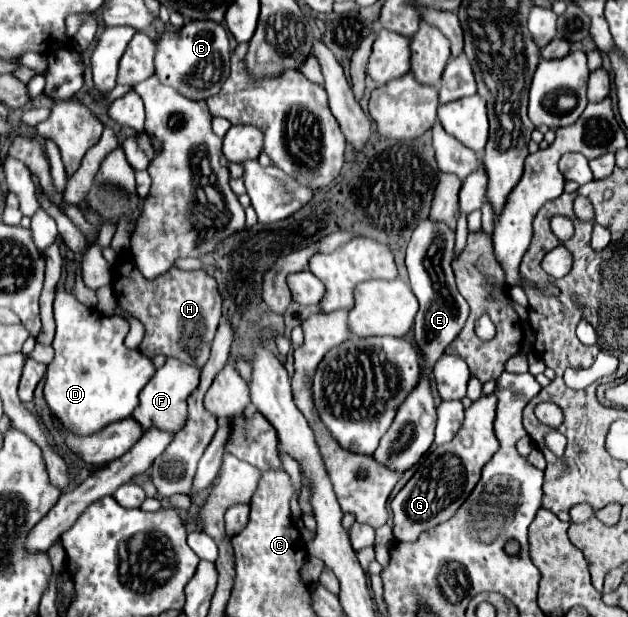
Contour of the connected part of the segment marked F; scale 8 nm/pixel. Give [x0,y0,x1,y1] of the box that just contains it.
[133,358,201,432]

